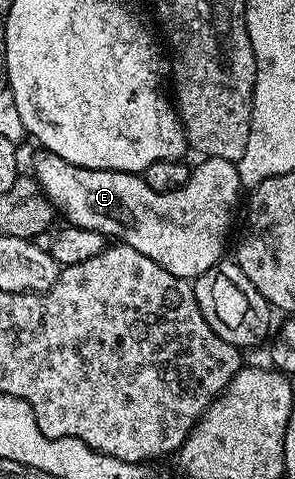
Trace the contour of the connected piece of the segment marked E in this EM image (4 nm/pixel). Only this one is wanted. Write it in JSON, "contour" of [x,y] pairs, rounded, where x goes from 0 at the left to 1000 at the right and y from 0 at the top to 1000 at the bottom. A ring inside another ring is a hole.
{"contour":[[[136,317],[132,328],[119,336],[119,344],[108,353],[112,370],[129,378],[142,390],[142,399],[156,405],[156,411],[176,426],[183,426],[190,438],[227,453],[224,463],[237,472],[281,478],[315,478],[319,484],[339,484],[353,491],[353,497],[410,505],[437,511],[451,520],[464,520],[471,528],[488,528],[492,534],[546,553],[566,568],[586,570],[607,582],[631,582],[637,587],[658,585],[688,568],[702,568],[722,551],[753,543],[756,520],[769,503],[769,491],[783,478],[790,466],[790,453],[803,436],[803,424],[817,403],[824,403],[824,388],[814,378],[814,361],[807,342],[766,336],[759,330],[685,330],[671,347],[661,344],[647,355],[641,378],[614,395],[580,397],[573,403],[532,403],[529,397],[508,395],[485,370],[461,359],[410,357],[410,355],[322,355],[288,353],[285,349],[247,344],[244,338],[220,336],[217,330],[193,328],[190,322],[173,317]]]}

